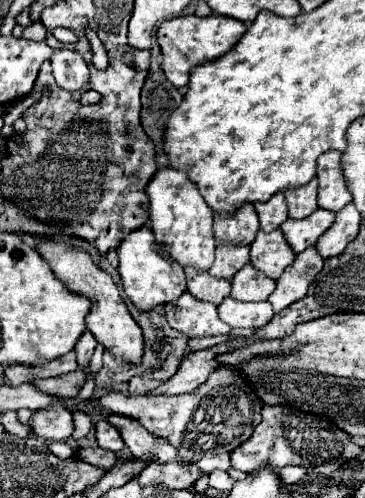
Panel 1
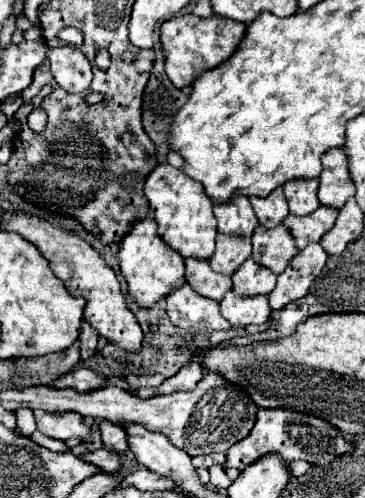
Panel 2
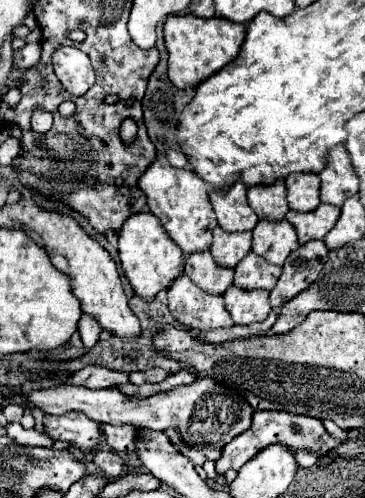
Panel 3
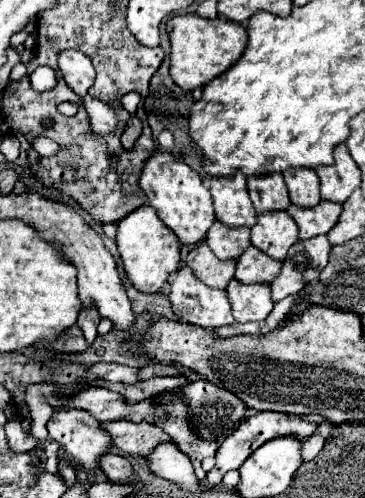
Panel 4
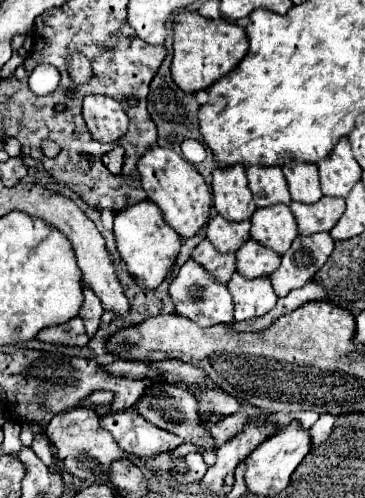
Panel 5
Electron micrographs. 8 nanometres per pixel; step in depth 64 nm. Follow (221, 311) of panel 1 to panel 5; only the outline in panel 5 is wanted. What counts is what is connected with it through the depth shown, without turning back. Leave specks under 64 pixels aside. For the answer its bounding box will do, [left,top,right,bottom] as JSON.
[228,272,276,320]

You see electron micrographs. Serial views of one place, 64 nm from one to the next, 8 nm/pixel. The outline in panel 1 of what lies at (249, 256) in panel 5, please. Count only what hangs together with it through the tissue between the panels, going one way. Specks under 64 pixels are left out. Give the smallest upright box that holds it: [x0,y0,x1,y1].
[230,264,276,302]

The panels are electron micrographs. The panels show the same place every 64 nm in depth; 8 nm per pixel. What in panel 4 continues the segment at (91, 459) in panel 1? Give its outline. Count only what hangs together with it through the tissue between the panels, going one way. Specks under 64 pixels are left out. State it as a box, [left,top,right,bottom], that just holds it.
[100,454,134,482]

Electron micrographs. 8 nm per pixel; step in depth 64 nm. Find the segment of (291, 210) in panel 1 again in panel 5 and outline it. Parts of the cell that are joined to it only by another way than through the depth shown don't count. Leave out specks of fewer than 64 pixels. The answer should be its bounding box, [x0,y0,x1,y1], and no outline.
[282,160,322,204]

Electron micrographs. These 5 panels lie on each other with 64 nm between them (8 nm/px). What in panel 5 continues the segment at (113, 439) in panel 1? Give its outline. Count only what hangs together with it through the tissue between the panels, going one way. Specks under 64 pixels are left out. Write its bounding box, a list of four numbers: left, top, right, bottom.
[100,408,184,458]

